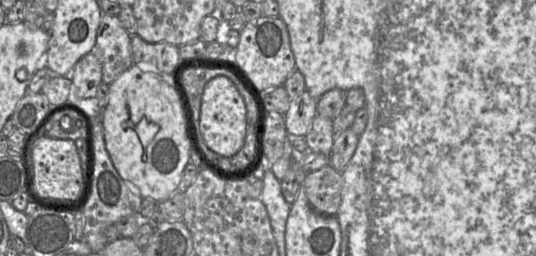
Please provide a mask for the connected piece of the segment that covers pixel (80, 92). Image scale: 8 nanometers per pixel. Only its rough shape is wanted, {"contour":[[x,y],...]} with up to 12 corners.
{"contour":[[95,49],[72,68],[73,94],[95,98],[102,82]]}

